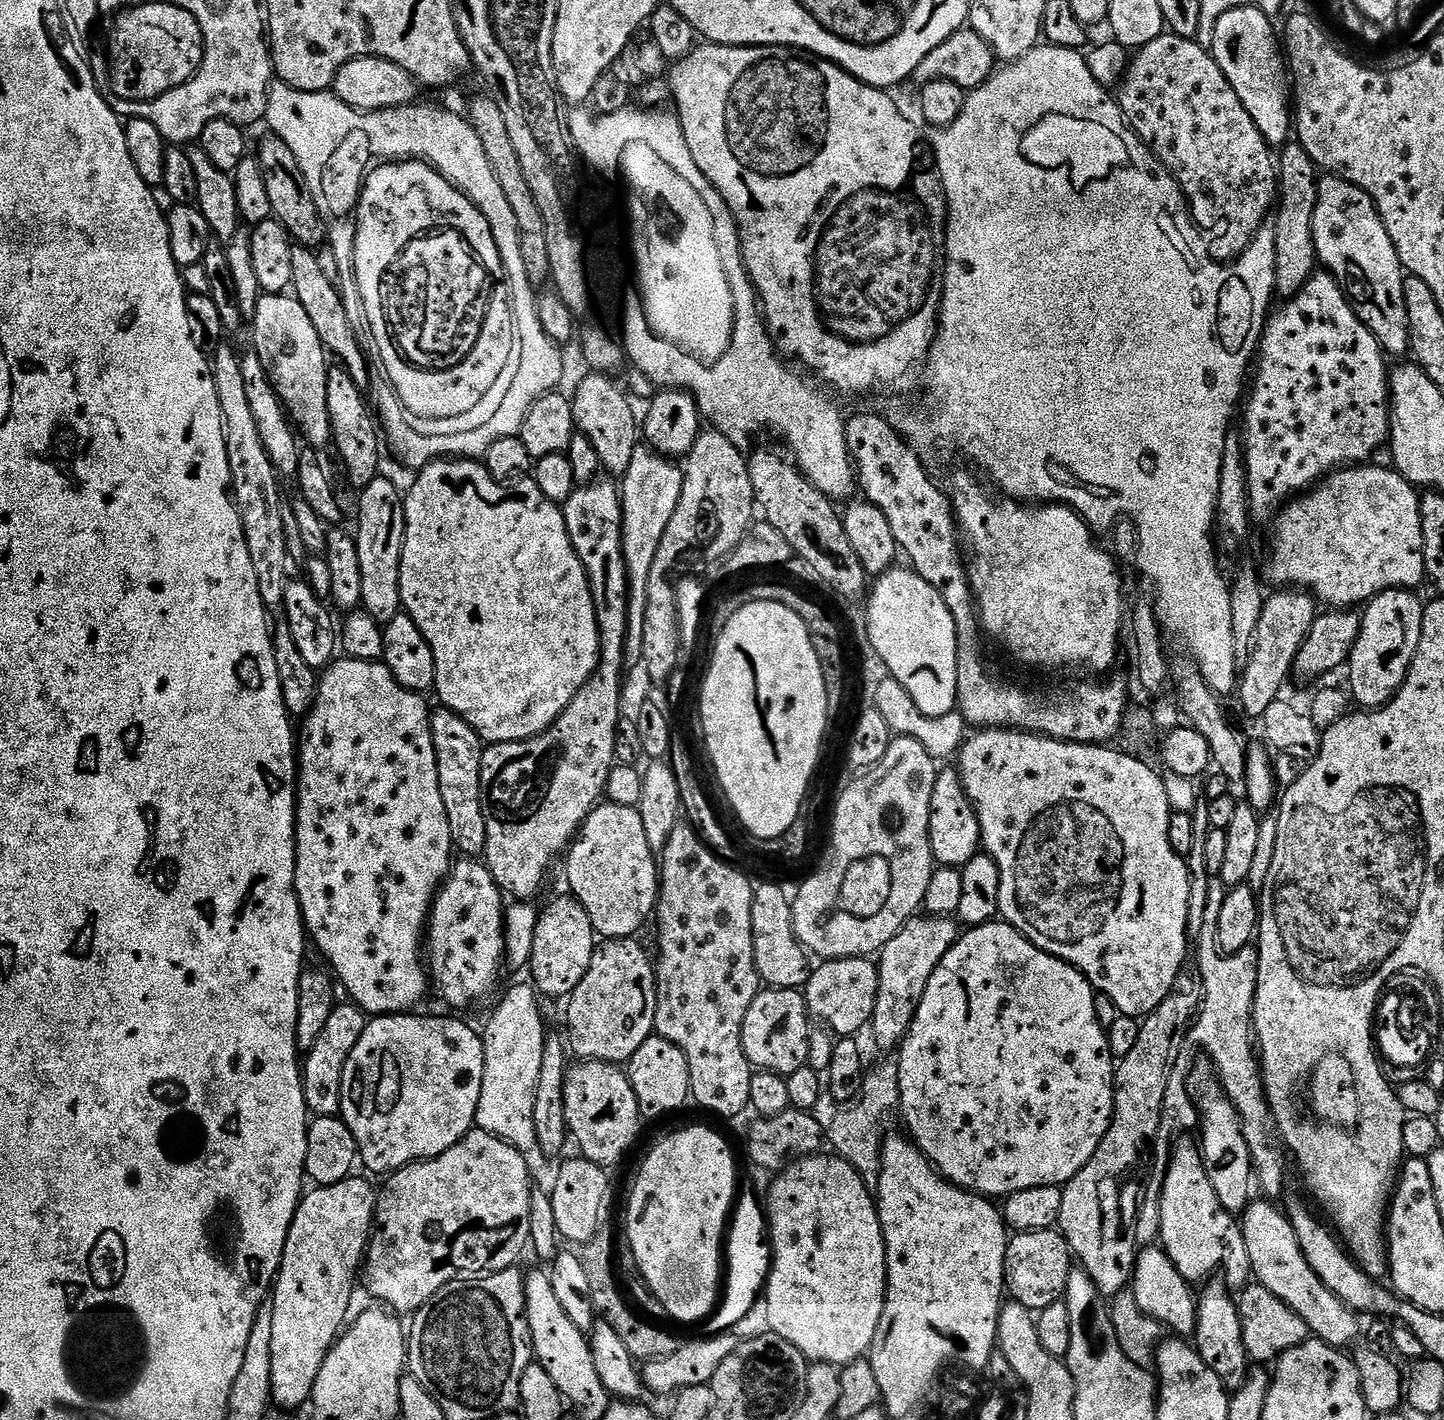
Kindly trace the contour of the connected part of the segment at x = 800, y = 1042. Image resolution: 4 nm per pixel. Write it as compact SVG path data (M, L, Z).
M769 987L761 990L754 1002L750 1002L750 1010L746 1010L746 1022L742 1022L742 1050L746 1050L753 1069L788 1077L794 1070L805 1067L814 1033L808 1020L810 1013L803 991Z

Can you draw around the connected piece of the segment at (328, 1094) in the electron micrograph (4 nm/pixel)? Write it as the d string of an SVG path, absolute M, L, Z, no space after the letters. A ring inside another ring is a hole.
M351 1002L337 1003L336 1008L326 1021L318 1042L306 1053L302 1060L304 1077L304 1101L313 1117L339 1116L342 1106L342 1070L346 1070L346 1058L358 1046L358 1038L362 1038L362 1030L366 1030L369 1017Z

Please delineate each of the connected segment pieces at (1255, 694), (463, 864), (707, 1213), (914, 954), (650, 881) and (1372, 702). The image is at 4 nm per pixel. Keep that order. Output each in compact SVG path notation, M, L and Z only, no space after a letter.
M1276 590L1264 601L1261 621L1258 622L1255 643L1249 666L1238 676L1240 708L1248 716L1262 718L1270 702L1281 699L1288 675L1293 675L1298 650L1310 634L1318 615L1318 601L1311 592L1303 590Z
M460 858L432 901L426 929L426 967L434 992L452 1008L468 1008L484 1000L500 980L504 958L506 896L494 882L487 863Z
M684 1128L665 1140L660 1140L648 1152L636 1181L632 1184L632 1193L628 1196L628 1244L632 1247L632 1256L648 1283L648 1288L660 1299L660 1304L676 1320L684 1324L692 1324L695 1320L707 1321L718 1304L718 1293L722 1288L722 1245L726 1240L726 1225L730 1220L730 1213L734 1208L734 1201L737 1199L736 1192L736 1160L728 1149L728 1144L712 1128Z
M917 914L905 922L902 930L886 942L886 946L878 953L878 994L874 1002L874 1014L870 1021L872 1040L888 1052L899 1049L905 1034L914 1022L914 1014L918 1014L918 1006L922 1002L922 994L926 994L926 986L942 958L951 950L962 928L955 919L931 914Z
M611 802L601 803L593 808L588 819L584 821L579 829L578 835L573 839L570 847L566 852L566 860L568 856L568 884L571 895L575 896L576 901L586 910L586 914L590 914L590 922L594 926L597 937L607 938L609 940L622 940L632 938L637 935L636 931L643 926L644 923L649 923L650 917L656 911L656 902L660 891L660 874L658 871L658 856L657 853L650 850L650 841L646 839L646 829L642 826L642 814L639 807L631 808L630 806L618 806Z
M1391 588L1363 605L1360 633L1346 665L1351 699L1355 703L1357 700L1361 709L1383 708L1396 697L1408 677L1420 645L1426 607L1425 601L1420 601L1416 595L1415 591L1407 588Z

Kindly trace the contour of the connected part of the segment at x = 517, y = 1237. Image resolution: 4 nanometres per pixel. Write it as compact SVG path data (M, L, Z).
M479 1130L467 1132L458 1143L450 1146L450 1150L438 1154L433 1160L418 1160L415 1164L407 1164L406 1167L391 1173L385 1180L388 1181L385 1182L384 1189L381 1187L376 1197L375 1231L368 1241L368 1251L362 1265L362 1280L363 1283L364 1280L368 1283L368 1292L376 1299L373 1301L387 1306L393 1313L408 1312L407 1314L415 1314L427 1300L434 1298L434 1294L438 1294L438 1290L442 1290L442 1286L452 1284L455 1280L461 1278L479 1278L490 1272L501 1272L513 1267L517 1263L516 1259L523 1254L524 1248L526 1252L529 1247L530 1202L532 1201L532 1189L534 1187L529 1172L529 1157L518 1151L514 1145L499 1140L498 1137L492 1136L488 1132Z

